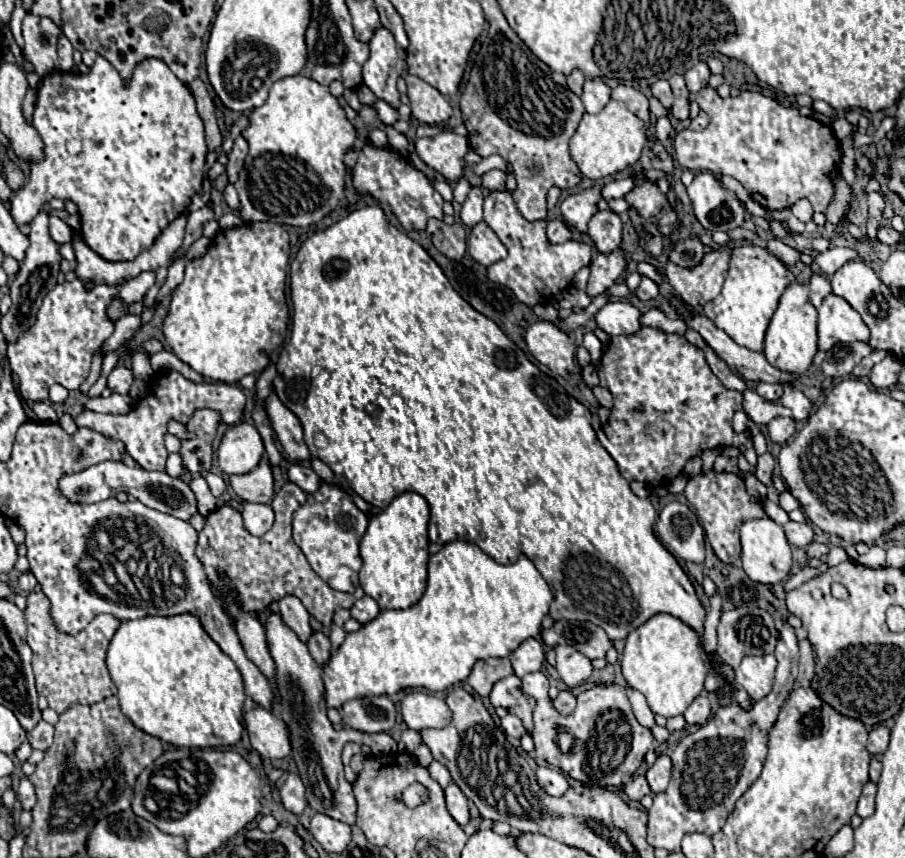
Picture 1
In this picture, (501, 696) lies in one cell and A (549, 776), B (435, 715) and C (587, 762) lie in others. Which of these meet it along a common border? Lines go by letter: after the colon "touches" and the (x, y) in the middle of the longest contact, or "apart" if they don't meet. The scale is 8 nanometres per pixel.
A: apart
B: apart
C: touches (521, 685)

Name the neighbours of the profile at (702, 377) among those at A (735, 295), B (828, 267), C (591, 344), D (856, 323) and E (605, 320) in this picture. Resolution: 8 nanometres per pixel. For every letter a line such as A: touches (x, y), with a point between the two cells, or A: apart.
A: apart
B: apart
C: touches (601, 356)
D: apart
E: touches (627, 334)

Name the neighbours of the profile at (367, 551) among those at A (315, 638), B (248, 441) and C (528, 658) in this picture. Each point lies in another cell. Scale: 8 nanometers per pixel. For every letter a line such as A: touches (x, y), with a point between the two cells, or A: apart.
A: apart
B: apart
C: apart

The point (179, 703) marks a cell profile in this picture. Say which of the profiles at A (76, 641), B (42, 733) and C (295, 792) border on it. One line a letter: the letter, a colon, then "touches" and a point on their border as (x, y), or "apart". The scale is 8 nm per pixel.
A: touches (105, 658)
B: apart
C: apart

